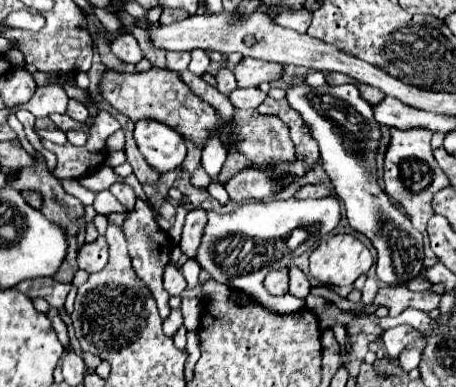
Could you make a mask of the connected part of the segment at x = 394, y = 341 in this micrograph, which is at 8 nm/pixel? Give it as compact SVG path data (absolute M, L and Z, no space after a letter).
M401 325L401 327L393 327L393 329L385 331L383 339L385 339L385 349L389 351L389 357L397 359L401 349L405 349L407 343L411 343L419 337L423 337L423 335L415 329L411 329L411 325Z

